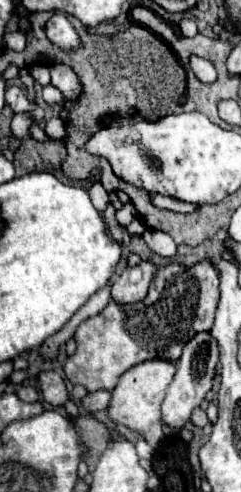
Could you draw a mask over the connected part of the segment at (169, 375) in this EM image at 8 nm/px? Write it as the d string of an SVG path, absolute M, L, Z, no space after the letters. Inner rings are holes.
M150 359L128 369L120 377L116 389L112 391L112 401L108 405L110 419L130 427L138 435L142 435L152 447L158 447L160 441L164 439L164 431L160 423L160 403L164 399L166 387L174 379L174 373L176 373L176 361L168 361L168 359Z

